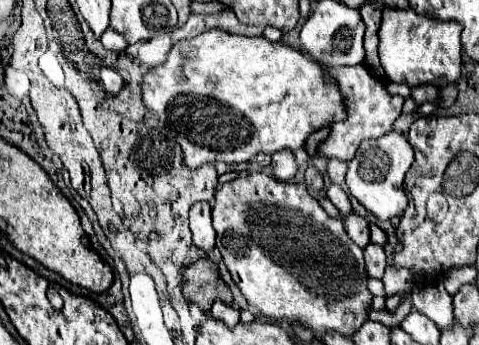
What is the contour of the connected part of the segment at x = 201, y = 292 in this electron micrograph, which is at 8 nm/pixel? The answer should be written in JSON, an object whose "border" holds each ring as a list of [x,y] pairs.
{"border":[[[207,257],[205,259],[197,259],[195,263],[187,265],[181,289],[183,289],[183,297],[187,301],[197,303],[207,313],[209,313],[211,303],[215,299],[221,299],[227,305],[231,305],[231,301],[233,301],[231,289],[221,279],[217,263],[213,263]]]}

